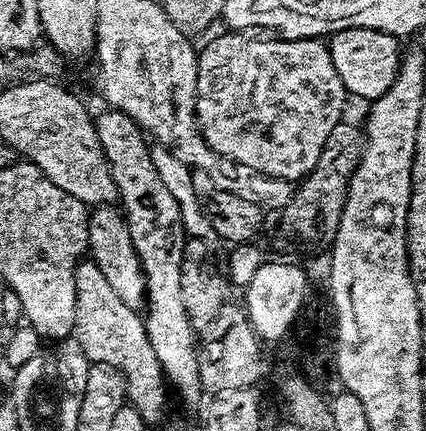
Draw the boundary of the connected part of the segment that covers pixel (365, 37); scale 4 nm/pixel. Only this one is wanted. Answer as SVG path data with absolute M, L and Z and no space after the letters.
M354 27L333 33L329 39L329 52L334 62L334 70L338 70L338 78L342 78L344 91L349 97L361 96L364 102L376 100L390 86L400 68L402 55L399 39L382 31L369 28Z

